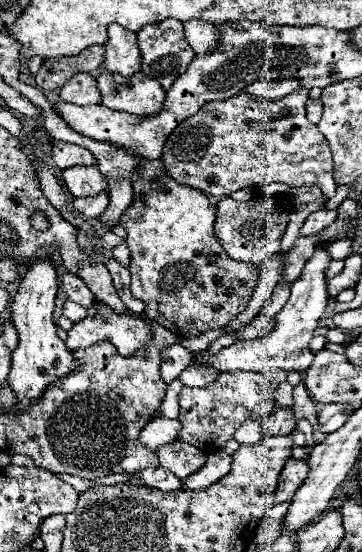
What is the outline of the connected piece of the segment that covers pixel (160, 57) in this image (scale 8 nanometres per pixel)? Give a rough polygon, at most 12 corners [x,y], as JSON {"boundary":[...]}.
{"boundary":[[182,22],[138,32],[142,72],[168,90],[194,60]]}

